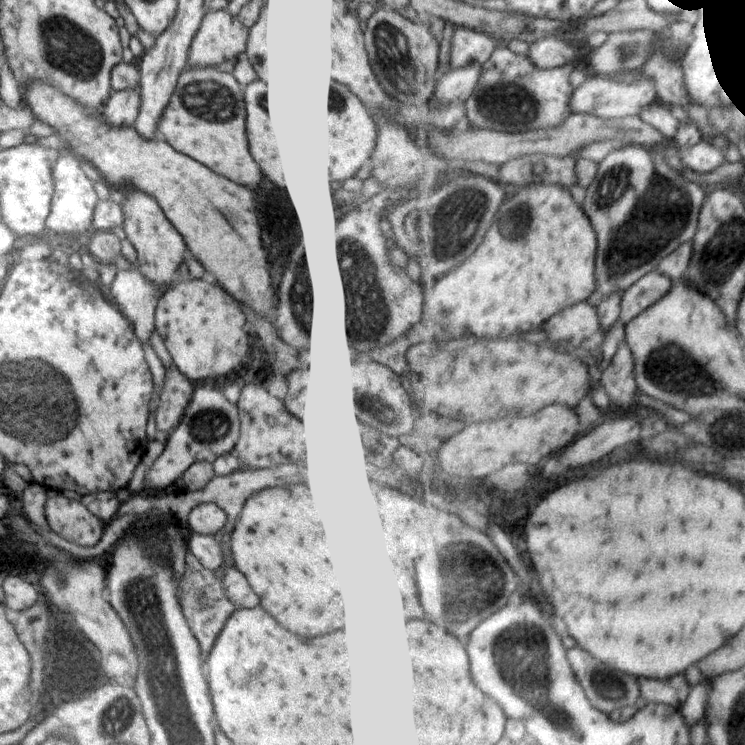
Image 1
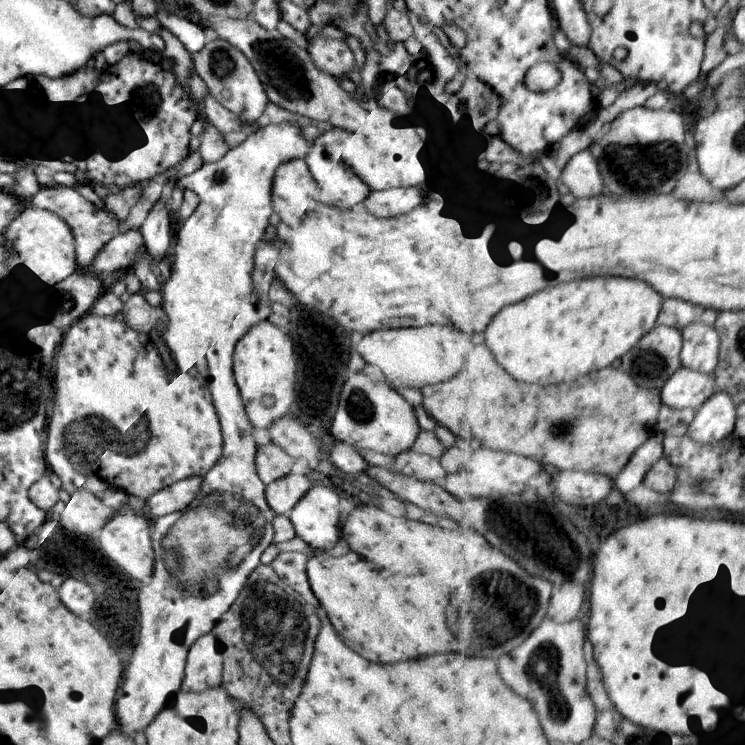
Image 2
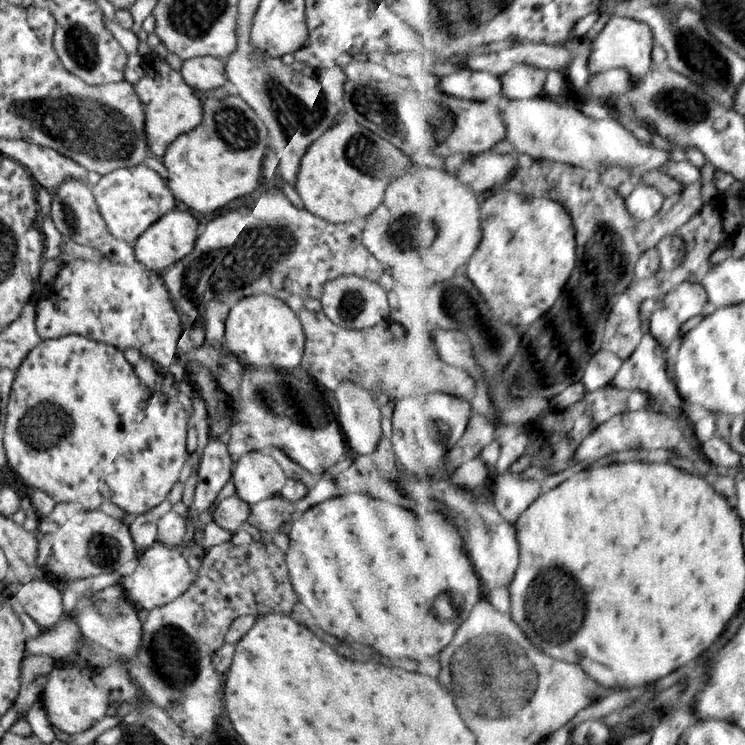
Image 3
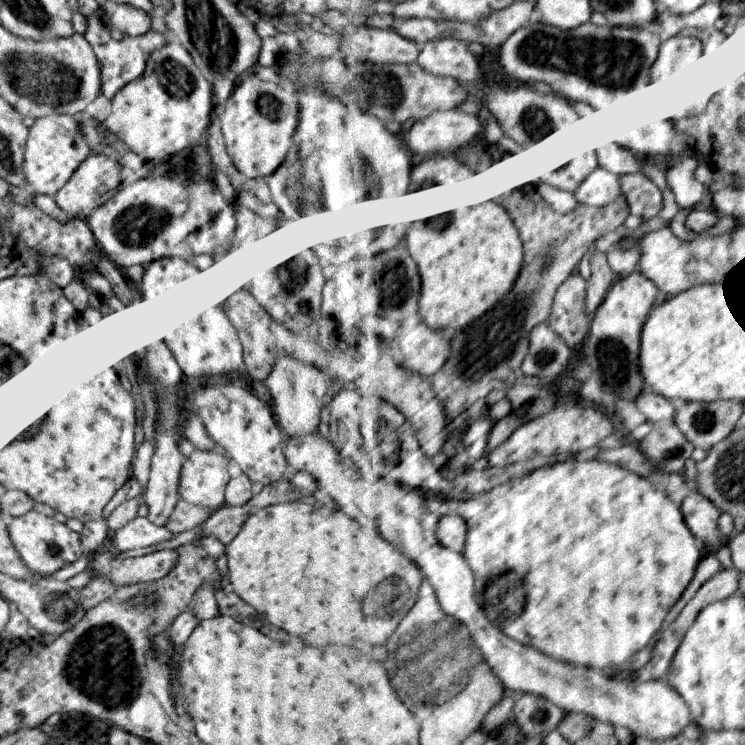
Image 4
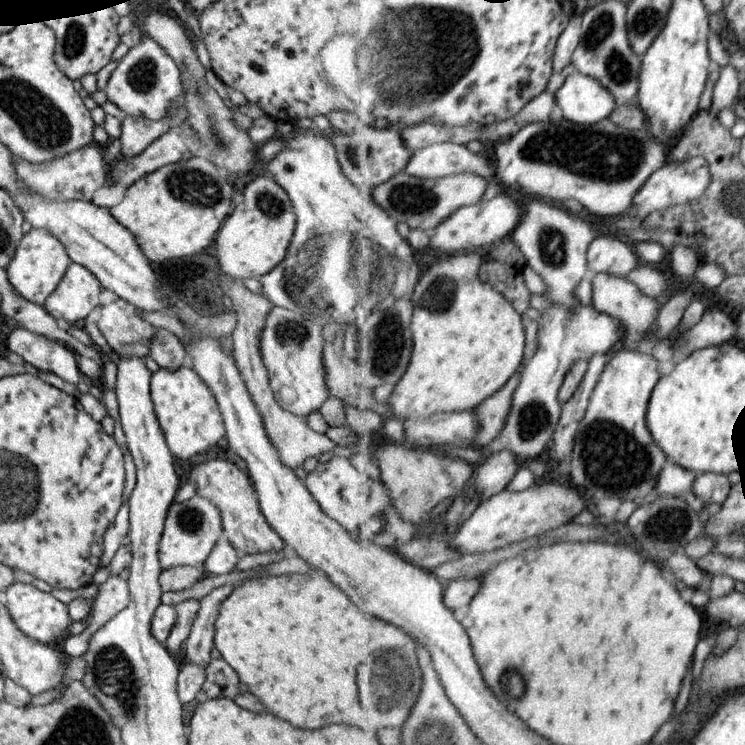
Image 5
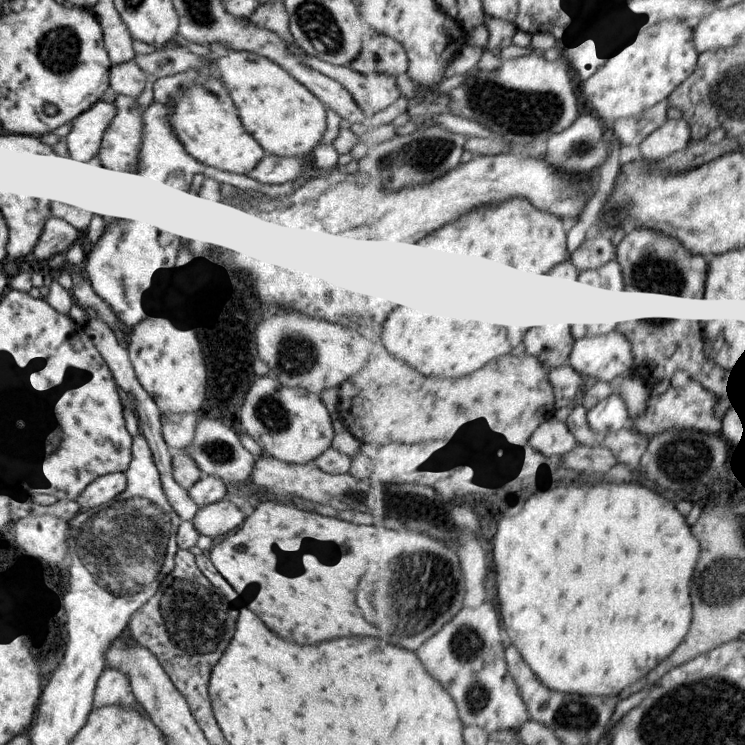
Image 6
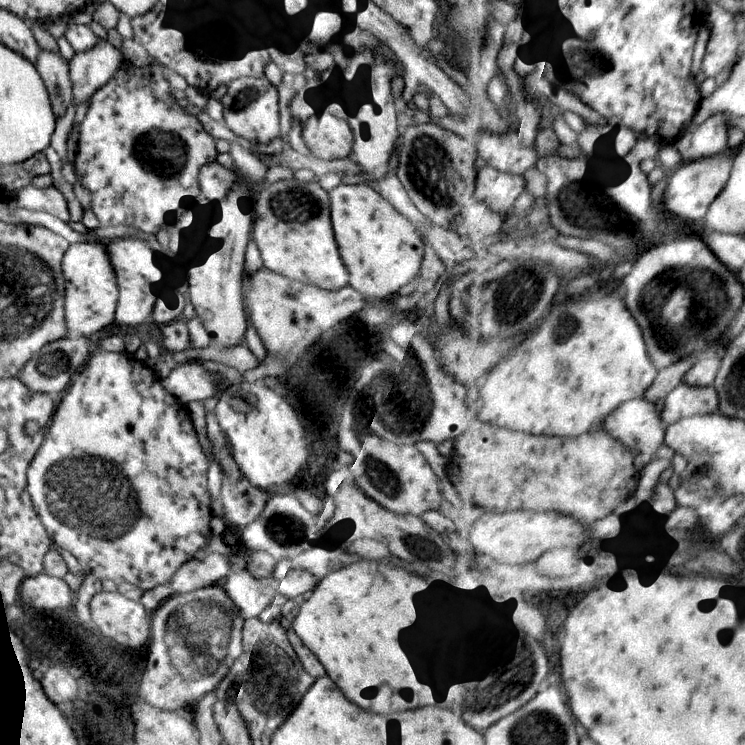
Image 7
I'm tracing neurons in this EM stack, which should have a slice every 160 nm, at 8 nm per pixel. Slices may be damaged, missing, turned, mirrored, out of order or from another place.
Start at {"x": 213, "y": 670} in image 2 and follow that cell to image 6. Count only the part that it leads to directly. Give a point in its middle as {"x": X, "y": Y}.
{"x": 112, "y": 689}

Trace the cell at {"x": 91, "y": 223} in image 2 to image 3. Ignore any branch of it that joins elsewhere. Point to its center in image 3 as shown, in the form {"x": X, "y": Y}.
{"x": 172, "y": 238}

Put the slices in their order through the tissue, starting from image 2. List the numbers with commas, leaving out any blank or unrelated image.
2, 6, 7, 1, 5, 4, 3

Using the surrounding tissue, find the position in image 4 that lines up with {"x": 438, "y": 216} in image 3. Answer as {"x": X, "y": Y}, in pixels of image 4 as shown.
{"x": 369, "y": 183}

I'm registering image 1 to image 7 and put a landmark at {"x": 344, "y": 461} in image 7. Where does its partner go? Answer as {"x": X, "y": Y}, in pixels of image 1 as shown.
{"x": 279, "y": 353}

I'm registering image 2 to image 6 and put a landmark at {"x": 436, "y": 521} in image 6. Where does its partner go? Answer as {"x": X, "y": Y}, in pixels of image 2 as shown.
{"x": 523, "y": 537}

